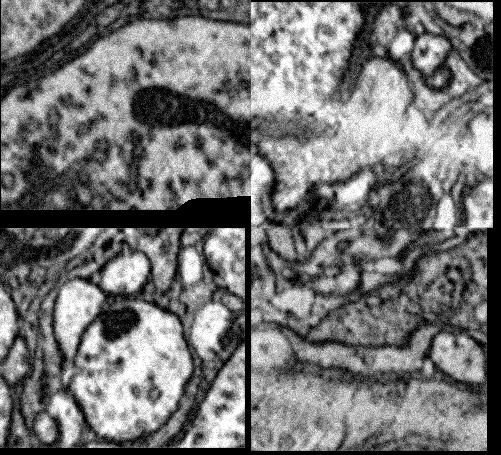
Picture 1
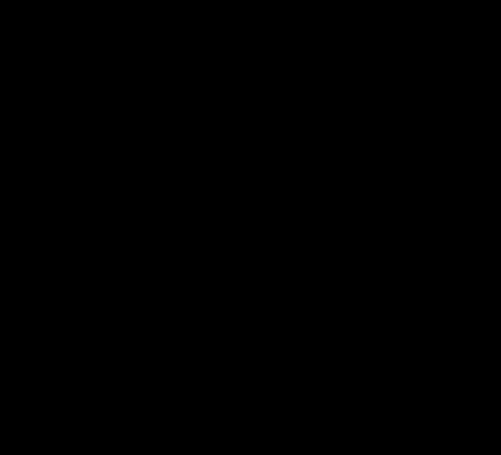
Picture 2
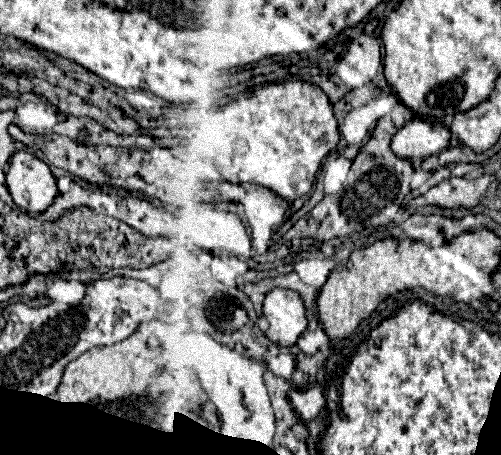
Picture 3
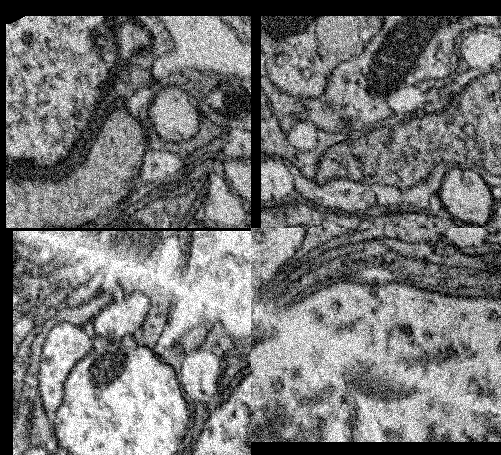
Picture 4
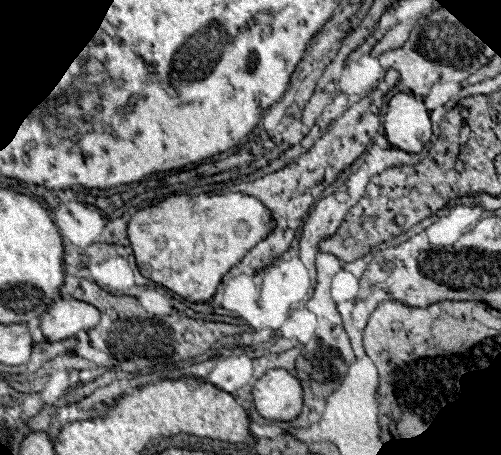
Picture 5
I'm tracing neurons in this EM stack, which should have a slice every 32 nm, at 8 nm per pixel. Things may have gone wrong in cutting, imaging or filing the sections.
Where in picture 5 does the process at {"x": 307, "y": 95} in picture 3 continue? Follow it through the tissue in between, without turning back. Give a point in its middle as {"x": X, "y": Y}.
{"x": 187, "y": 244}

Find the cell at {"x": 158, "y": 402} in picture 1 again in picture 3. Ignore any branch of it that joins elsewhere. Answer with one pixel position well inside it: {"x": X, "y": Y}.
{"x": 444, "y": 46}

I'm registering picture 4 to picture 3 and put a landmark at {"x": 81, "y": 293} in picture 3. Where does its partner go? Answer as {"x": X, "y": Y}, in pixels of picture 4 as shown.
{"x": 385, "y": 101}

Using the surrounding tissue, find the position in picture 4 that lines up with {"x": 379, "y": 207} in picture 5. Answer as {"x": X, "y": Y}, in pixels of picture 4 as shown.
{"x": 387, "y": 165}

